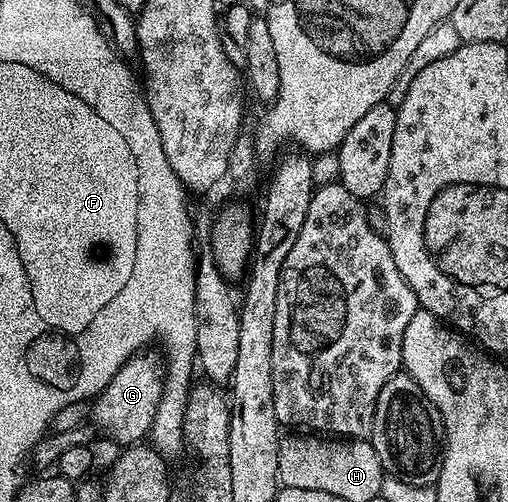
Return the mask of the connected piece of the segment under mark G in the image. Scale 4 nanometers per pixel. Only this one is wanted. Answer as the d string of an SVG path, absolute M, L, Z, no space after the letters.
M153 350L137 351L91 404L92 427L120 446L140 445L144 436L148 437L153 431L155 414L165 389L165 361L160 351L149 351Z

